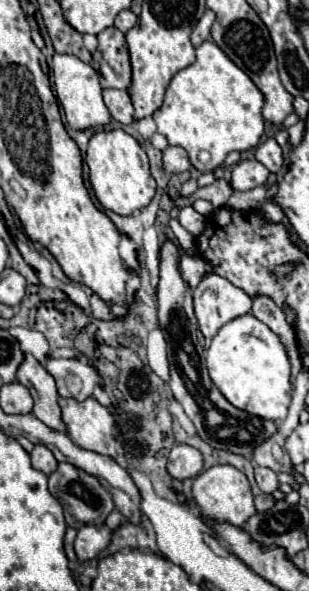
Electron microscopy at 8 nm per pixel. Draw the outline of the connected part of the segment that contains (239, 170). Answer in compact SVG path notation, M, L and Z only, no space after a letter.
M245 159L233 167L231 187L237 191L251 191L259 185L265 185L267 175L269 175L267 167L261 165L257 159Z

